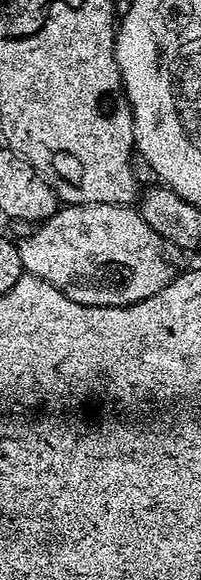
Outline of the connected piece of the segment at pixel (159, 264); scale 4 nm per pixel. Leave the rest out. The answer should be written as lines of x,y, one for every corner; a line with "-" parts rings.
65,205
48,221
40,222
17,250
26,274
42,277
53,285
56,281
69,281
73,273
95,271
105,261
125,261
125,265
133,265
133,273
141,281
141,293
137,293
141,300
167,287
183,269
179,246
163,239
136,208
127,205

